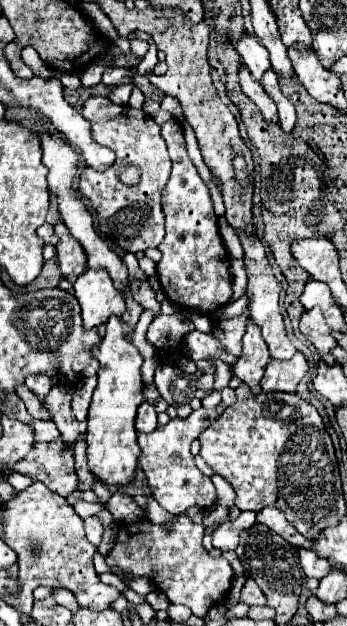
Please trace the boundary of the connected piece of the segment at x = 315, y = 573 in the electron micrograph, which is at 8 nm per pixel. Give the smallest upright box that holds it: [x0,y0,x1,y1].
[299,550,331,580]

